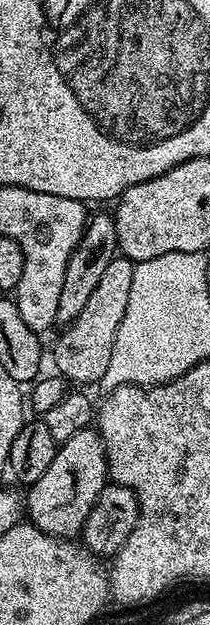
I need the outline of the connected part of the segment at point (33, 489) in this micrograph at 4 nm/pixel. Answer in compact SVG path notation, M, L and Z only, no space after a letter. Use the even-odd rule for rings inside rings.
M90 427L71 435L71 439L60 442L55 459L35 483L28 486L23 497L23 509L28 520L39 531L58 539L73 539L85 526L87 515L95 499L105 490L107 470L105 467L105 447L101 434Z

